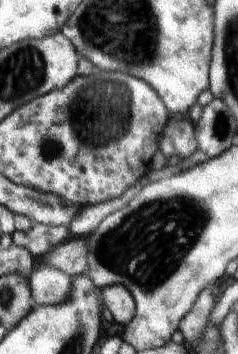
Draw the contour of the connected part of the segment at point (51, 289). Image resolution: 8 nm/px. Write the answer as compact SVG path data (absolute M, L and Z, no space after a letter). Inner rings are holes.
M40 266L30 276L36 306L60 306L74 296L74 278L56 266Z

